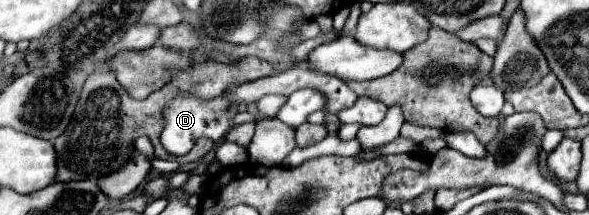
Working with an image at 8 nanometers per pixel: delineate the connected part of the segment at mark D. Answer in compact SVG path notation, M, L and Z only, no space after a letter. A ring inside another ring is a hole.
M175 97L165 109L165 127L161 131L161 145L171 155L187 155L195 141L207 137L211 141L221 141L231 129L229 121L229 103L223 97L215 97L211 101L201 101L197 97Z

